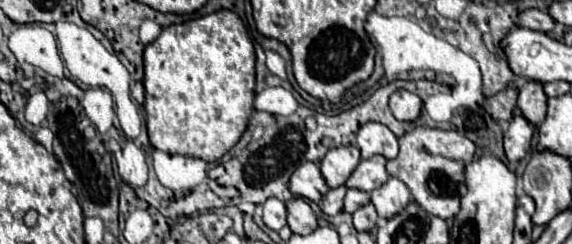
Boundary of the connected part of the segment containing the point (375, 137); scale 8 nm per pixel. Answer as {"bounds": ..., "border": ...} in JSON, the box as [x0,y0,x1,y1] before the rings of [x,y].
{"bounds":[355,122,399,158],"border":[[[367,122],[359,128],[355,142],[361,150],[361,158],[369,158],[373,154],[381,154],[385,158],[395,158],[399,154],[397,136],[379,122]]]}

